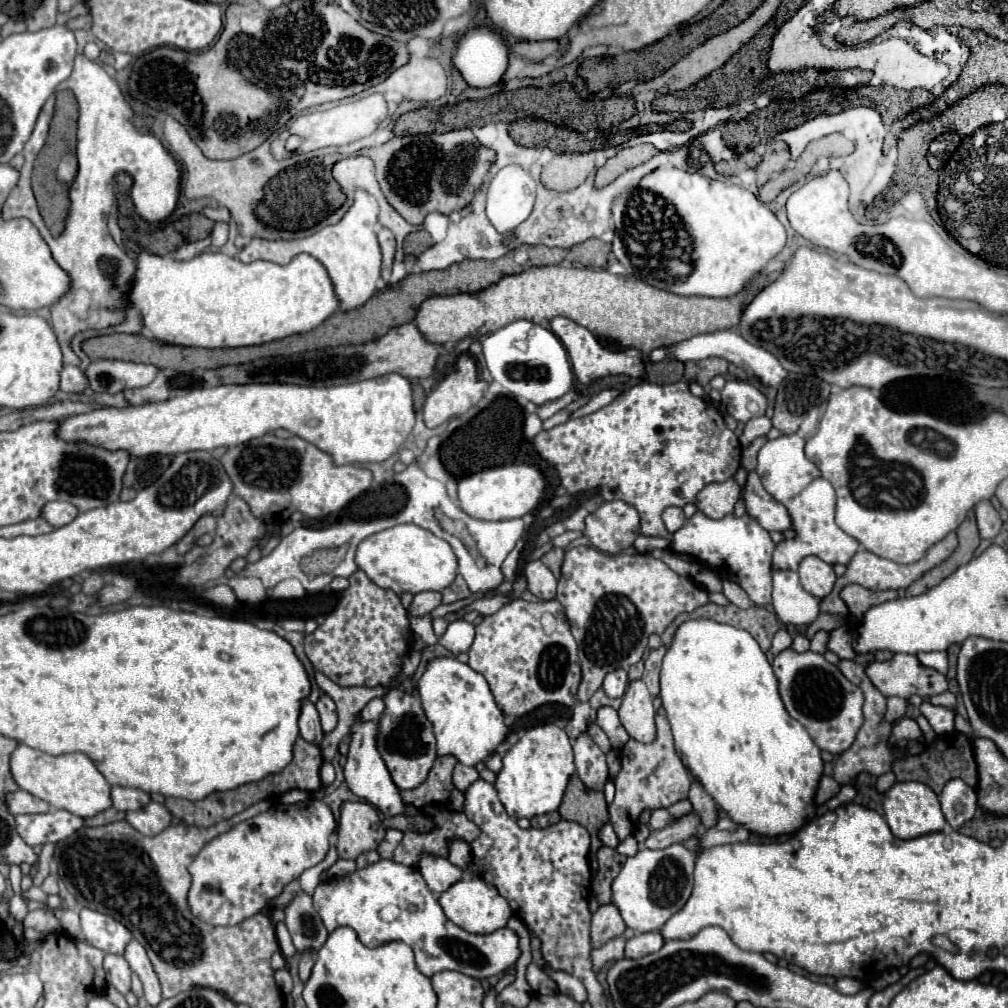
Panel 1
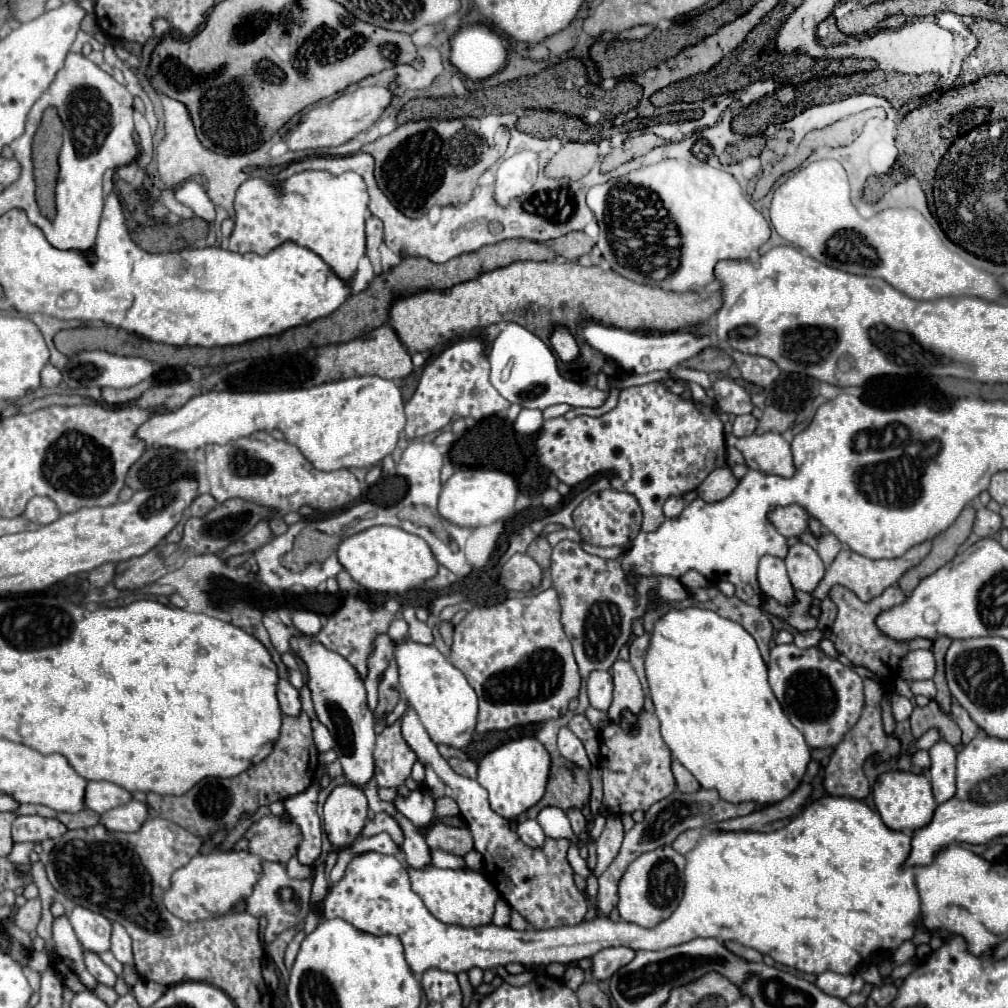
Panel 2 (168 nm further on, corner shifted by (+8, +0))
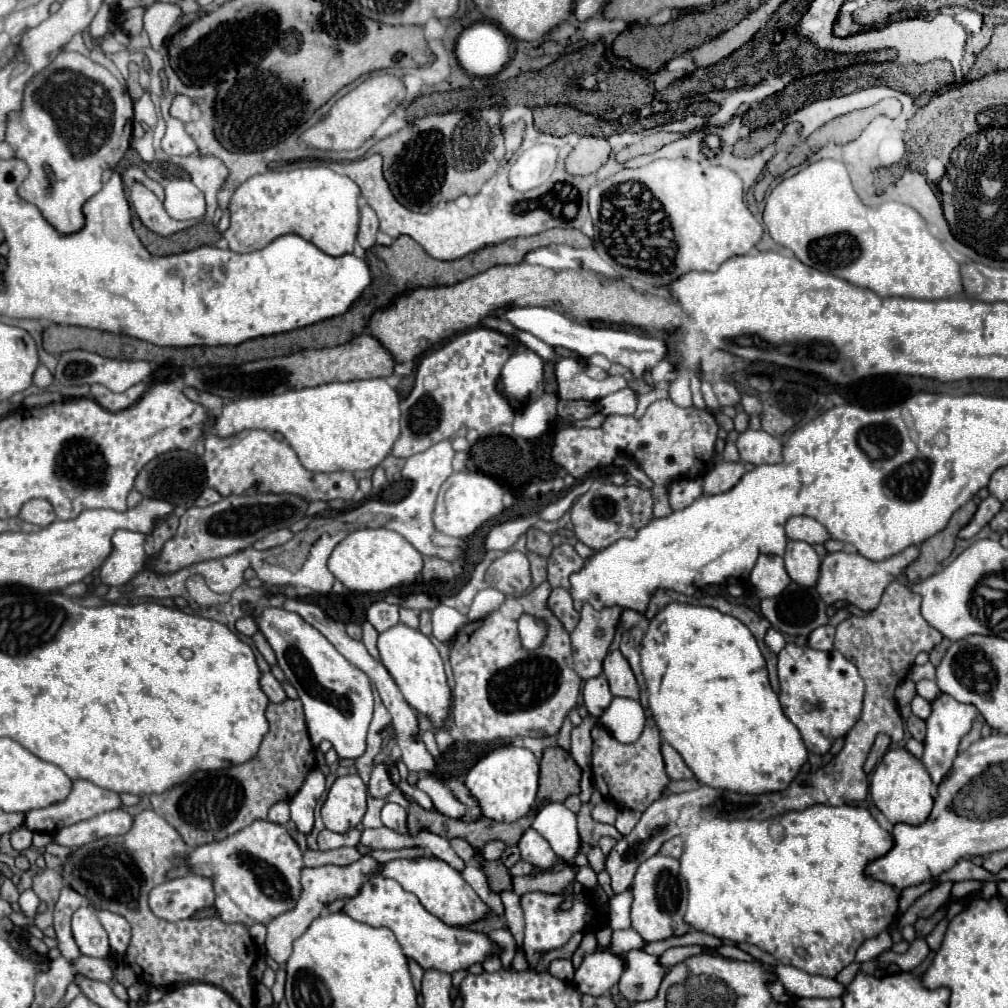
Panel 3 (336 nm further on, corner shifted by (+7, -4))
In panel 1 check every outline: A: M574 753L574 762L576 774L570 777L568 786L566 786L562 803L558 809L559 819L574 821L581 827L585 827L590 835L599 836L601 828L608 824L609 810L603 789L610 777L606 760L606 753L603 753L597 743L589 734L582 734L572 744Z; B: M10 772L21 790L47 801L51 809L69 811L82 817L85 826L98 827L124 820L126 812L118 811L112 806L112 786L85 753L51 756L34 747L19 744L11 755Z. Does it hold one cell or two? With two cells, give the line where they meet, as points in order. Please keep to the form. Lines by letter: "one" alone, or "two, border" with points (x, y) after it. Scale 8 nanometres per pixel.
A: two, border (575, 775), (588, 788), (602, 792)
B: two, border (112, 806), (97, 813), (83, 819)

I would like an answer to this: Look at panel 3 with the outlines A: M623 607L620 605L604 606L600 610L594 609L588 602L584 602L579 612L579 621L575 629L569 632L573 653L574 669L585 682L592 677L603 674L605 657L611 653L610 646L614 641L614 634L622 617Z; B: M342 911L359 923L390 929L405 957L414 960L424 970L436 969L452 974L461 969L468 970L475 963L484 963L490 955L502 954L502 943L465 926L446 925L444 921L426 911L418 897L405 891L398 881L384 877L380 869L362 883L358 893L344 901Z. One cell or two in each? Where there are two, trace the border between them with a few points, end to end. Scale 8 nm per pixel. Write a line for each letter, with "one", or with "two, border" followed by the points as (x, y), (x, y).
A: one
B: one

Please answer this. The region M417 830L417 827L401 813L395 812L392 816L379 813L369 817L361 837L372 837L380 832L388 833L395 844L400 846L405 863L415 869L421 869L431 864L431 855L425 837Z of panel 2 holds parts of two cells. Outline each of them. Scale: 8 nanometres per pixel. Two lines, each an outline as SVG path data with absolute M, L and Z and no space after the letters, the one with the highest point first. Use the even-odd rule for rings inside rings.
M395 812L392 817L395 818L397 825L403 831L404 841L400 849L405 863L415 869L421 869L430 865L430 848L425 842L425 837L417 831L417 827L413 826L413 823L405 815Z
M388 813L371 815L361 832L361 837L372 837L380 832L388 833L391 836L391 839L395 841L397 846L401 846L401 844L403 844L403 831L401 831L399 825L397 825L395 818L393 818L391 815L388 815Z

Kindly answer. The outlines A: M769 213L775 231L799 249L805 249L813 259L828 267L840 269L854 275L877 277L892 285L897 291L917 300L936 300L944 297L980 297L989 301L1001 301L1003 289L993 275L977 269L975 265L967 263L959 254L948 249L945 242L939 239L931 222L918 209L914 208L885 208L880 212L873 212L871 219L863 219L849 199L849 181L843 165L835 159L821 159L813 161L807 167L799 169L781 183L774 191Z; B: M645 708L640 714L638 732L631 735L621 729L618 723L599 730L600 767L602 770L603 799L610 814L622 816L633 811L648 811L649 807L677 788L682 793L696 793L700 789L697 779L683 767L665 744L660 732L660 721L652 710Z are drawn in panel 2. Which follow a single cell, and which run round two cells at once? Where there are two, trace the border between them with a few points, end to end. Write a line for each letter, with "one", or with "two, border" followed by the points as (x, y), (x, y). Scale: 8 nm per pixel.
A: one
B: two, border (672, 758), (670, 768), (676, 787)

